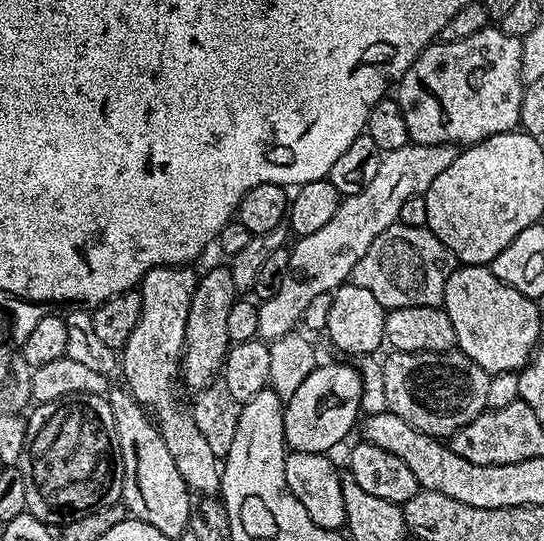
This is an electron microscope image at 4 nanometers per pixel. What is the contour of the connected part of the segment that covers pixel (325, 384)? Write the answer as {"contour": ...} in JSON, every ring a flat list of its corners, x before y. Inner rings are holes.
{"contour":[[326,362,318,364,314,367,314,371,310,375,306,376,304,382,300,384,296,392,292,393,292,396,285,399,284,405,286,411,284,412,284,436,286,437,286,445,290,450,295,450,296,452,312,452,313,454,326,454,330,452,333,446,338,446,346,437,350,434,350,429,355,429,356,423,360,418,360,411,362,408,362,382,361,375,359,374,357,367,350,363,350,366,346,362]]}

